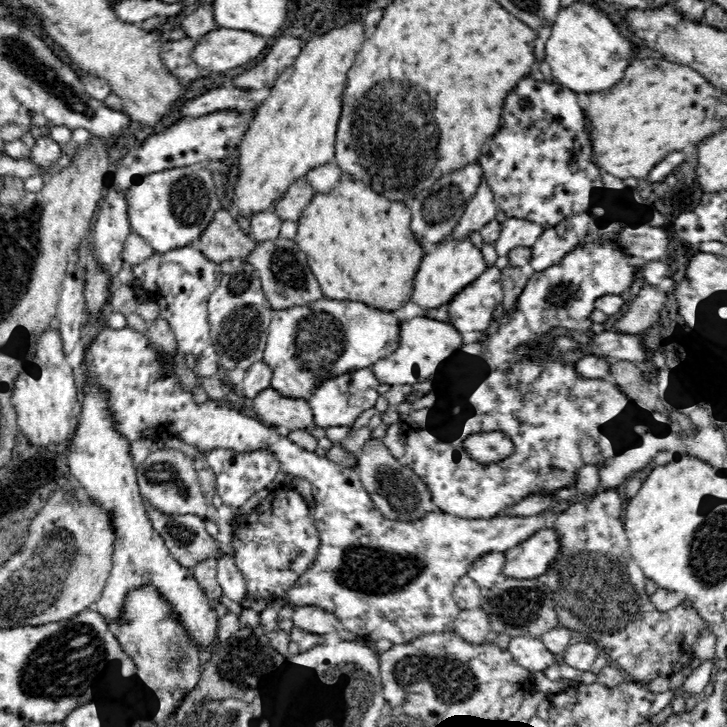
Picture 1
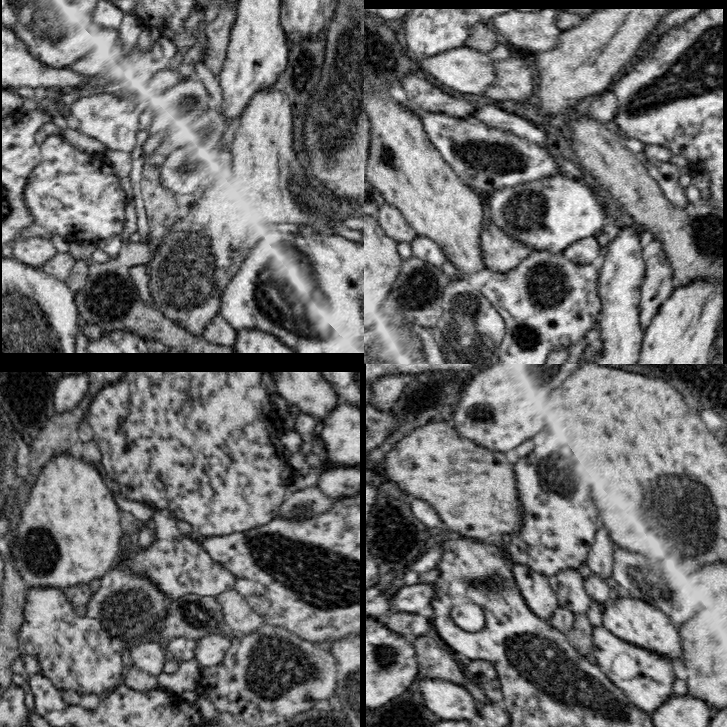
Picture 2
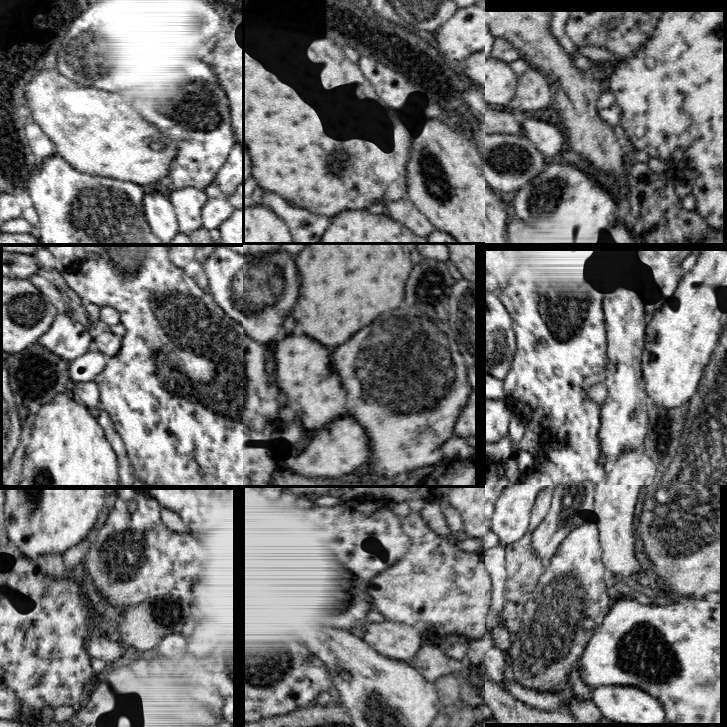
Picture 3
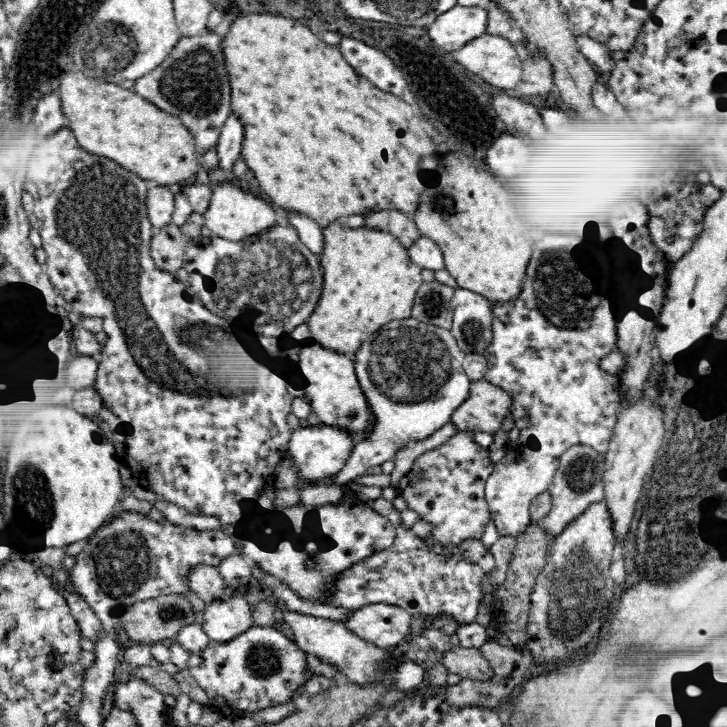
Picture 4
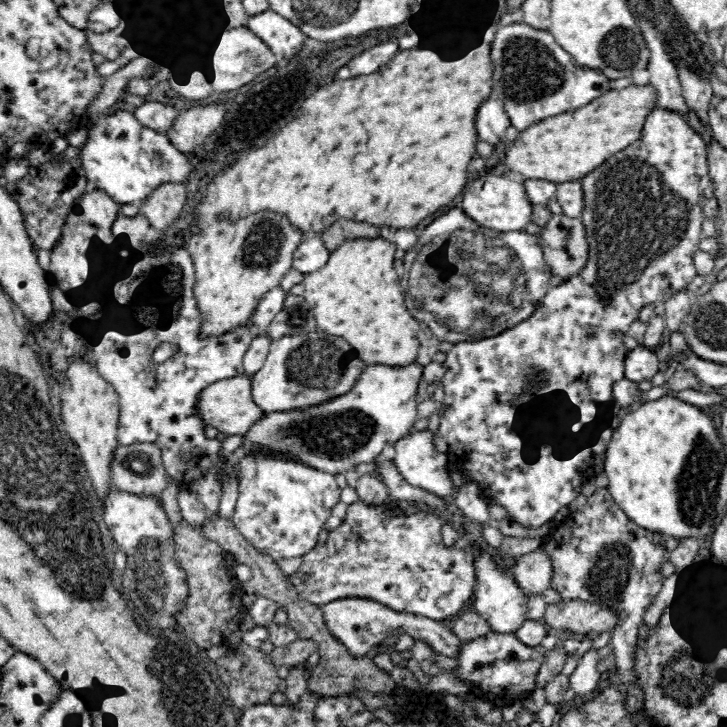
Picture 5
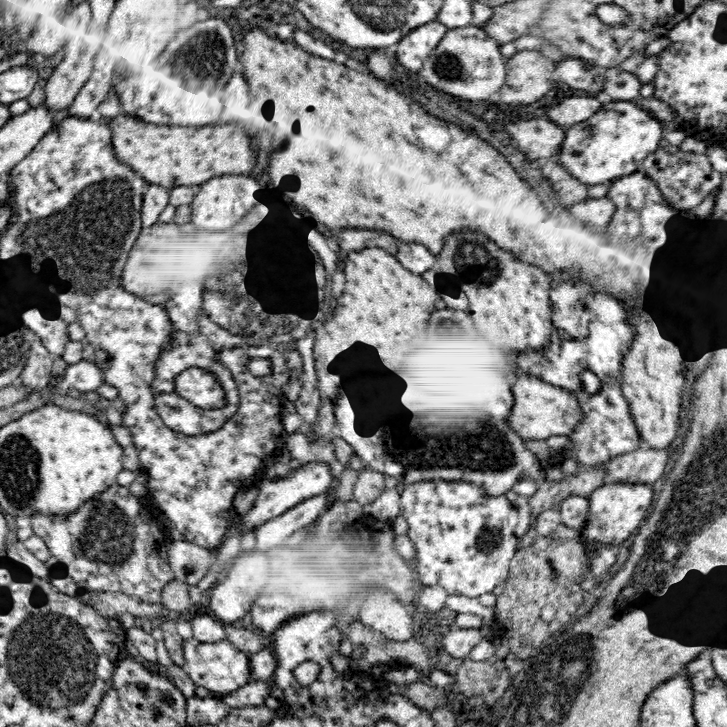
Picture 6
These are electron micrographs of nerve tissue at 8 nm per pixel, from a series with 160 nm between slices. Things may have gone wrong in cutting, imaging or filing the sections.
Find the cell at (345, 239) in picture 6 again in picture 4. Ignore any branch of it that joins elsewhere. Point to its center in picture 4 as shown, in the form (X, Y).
(394, 222)

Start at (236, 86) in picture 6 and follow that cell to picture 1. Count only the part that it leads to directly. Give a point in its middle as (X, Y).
(482, 208)

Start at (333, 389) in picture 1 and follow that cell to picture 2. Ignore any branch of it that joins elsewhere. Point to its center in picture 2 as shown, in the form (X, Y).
(353, 444)

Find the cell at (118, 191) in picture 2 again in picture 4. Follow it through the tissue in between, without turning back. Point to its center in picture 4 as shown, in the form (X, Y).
(409, 575)

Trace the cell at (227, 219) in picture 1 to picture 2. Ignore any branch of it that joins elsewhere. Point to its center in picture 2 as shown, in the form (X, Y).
(503, 254)

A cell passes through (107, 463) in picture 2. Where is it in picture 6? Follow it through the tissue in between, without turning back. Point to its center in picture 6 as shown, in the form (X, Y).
(74, 230)

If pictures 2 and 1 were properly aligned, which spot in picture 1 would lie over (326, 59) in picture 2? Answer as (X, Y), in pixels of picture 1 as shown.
(28, 442)

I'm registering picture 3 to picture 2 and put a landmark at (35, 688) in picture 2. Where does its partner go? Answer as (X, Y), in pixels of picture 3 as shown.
(9, 688)

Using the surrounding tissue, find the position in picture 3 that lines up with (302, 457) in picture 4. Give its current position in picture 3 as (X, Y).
(282, 474)

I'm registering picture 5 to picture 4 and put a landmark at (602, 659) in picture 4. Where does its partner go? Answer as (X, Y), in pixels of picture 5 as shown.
(124, 659)

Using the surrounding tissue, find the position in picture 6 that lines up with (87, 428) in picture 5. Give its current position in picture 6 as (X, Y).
(663, 436)

